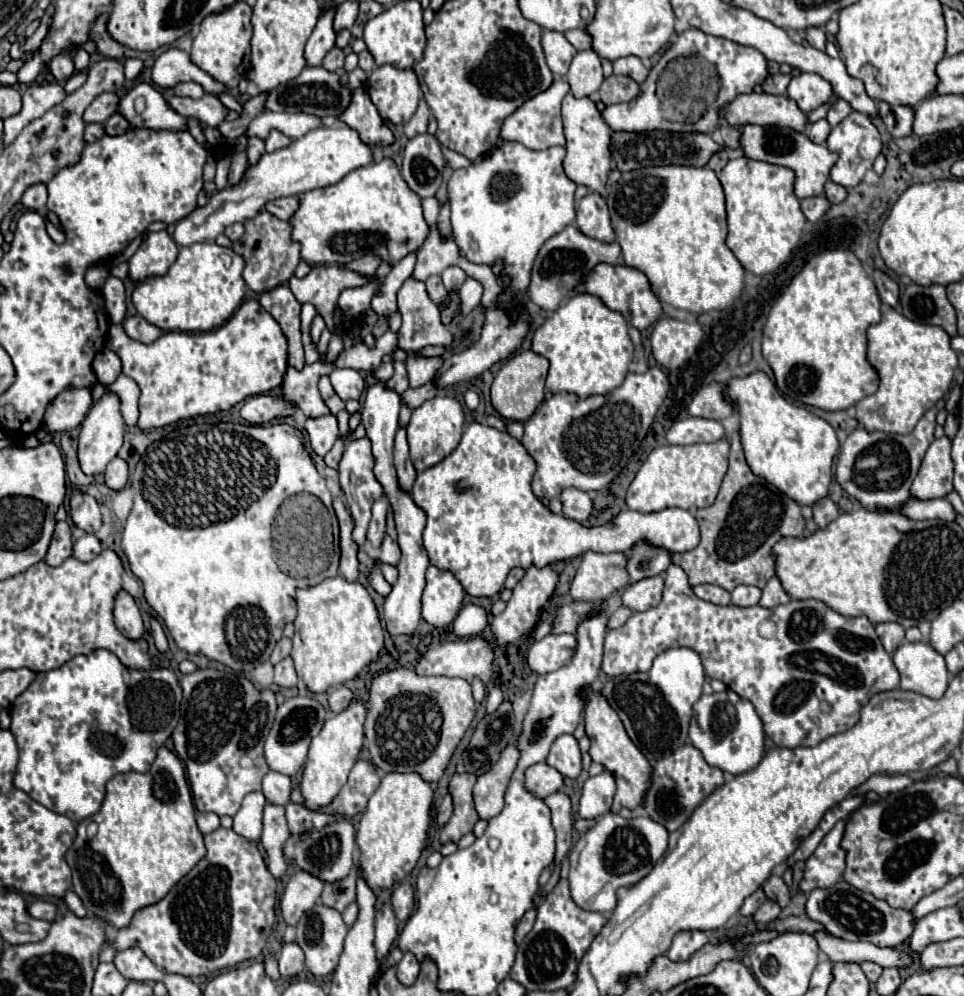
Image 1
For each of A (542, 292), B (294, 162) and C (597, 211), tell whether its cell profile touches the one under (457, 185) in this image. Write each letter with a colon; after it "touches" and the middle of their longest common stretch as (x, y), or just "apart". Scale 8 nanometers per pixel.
A: touches (536, 257)
B: apart
C: touches (575, 213)

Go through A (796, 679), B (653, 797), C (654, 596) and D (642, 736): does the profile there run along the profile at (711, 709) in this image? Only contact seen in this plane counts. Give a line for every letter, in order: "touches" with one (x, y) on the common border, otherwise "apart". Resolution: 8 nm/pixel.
A: touches (752, 706)
B: touches (704, 758)
C: apart
D: touches (691, 718)

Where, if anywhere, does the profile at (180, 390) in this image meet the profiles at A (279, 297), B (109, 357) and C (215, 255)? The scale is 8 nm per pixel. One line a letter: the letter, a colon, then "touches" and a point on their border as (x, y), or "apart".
A: touches (280, 328)
B: touches (116, 354)
C: touches (205, 330)

